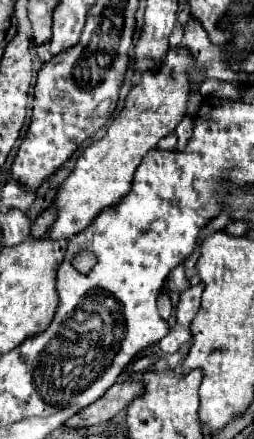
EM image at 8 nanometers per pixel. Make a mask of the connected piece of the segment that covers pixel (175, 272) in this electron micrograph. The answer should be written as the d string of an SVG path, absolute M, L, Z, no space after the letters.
M184 265L174 267L174 269L172 269L172 275L168 275L166 283L168 283L168 289L170 289L170 291L180 291L180 293L186 291L186 289L190 287L190 283L188 283L188 279L186 279L186 275L184 275Z

